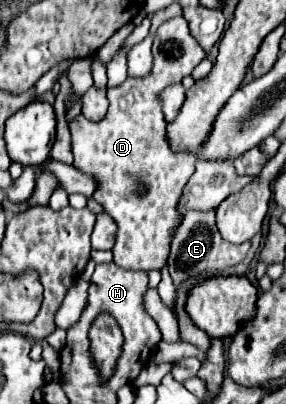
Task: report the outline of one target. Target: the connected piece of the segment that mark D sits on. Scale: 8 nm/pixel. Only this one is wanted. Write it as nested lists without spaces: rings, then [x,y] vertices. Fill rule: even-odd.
[[[183,16],[171,18],[159,26],[153,38],[153,68],[143,78],[129,76],[123,84],[115,88],[107,88],[109,98],[109,110],[101,122],[89,122],[84,116],[79,115],[71,124],[71,150],[75,156],[73,166],[81,170],[83,174],[89,174],[95,180],[95,192],[93,198],[103,206],[103,210],[115,220],[117,234],[115,234],[115,246],[113,246],[113,262],[125,270],[161,270],[167,264],[169,254],[169,238],[173,226],[177,226],[177,200],[181,196],[181,190],[189,176],[195,172],[195,154],[191,152],[175,152],[171,150],[171,142],[167,136],[167,122],[163,118],[161,106],[157,106],[157,94],[169,86],[181,82],[185,76],[193,72],[193,68],[205,58],[205,52],[197,44],[197,40],[191,36],[187,20]],[[143,180],[149,188],[147,196],[137,196],[135,186]]]

